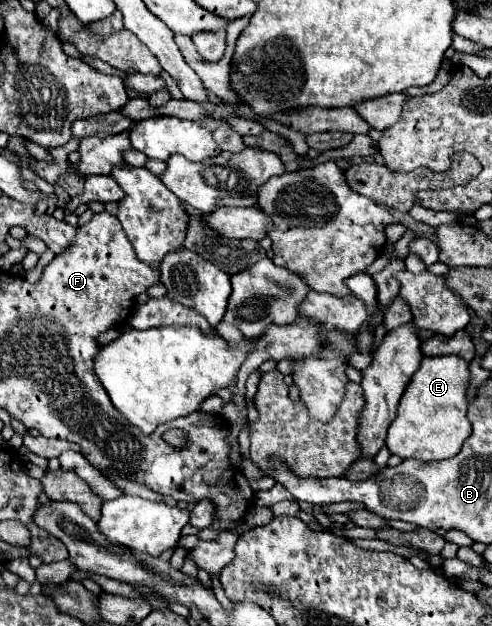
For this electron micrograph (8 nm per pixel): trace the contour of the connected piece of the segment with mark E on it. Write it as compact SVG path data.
M458 355L422 359L420 369L412 375L400 399L396 419L386 437L386 447L392 455L398 455L400 459L412 457L420 461L442 461L460 451L472 431L466 417L466 389L470 385L468 365L470 363Z

